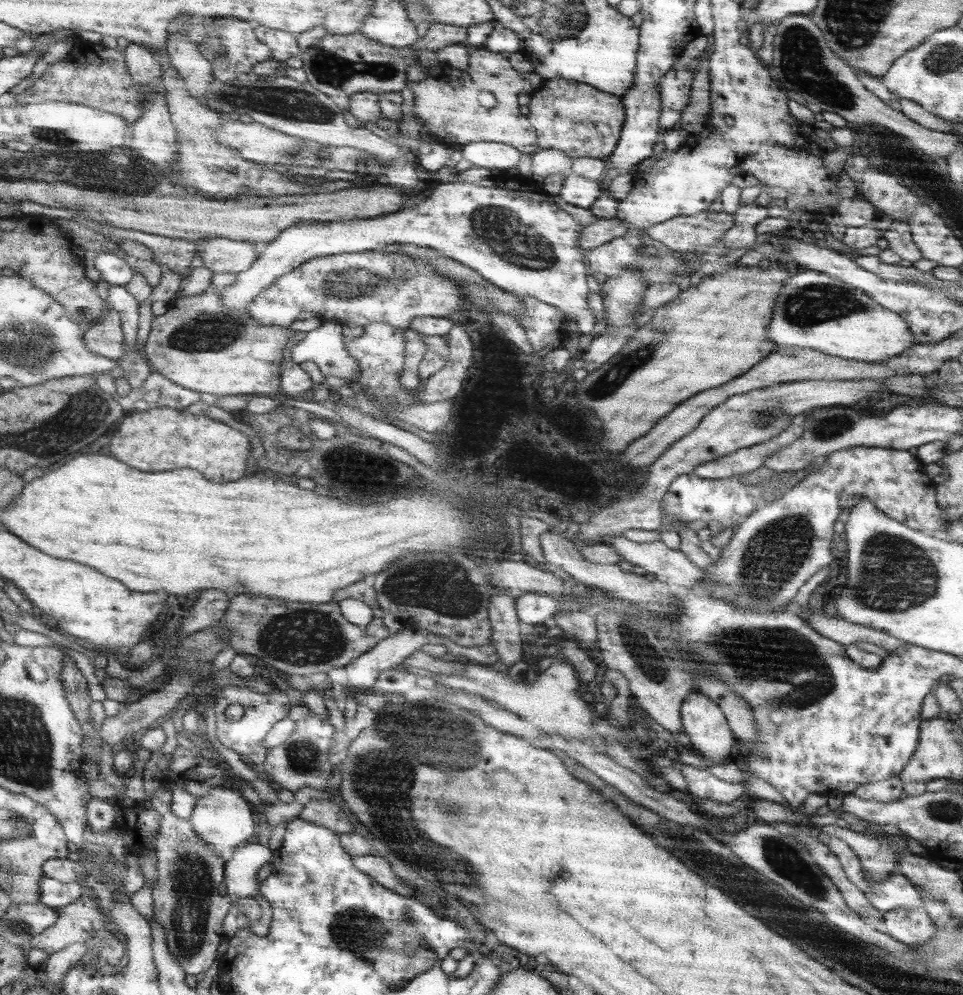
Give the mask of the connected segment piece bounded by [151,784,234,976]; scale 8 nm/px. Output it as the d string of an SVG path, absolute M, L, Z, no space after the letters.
M161 784L151 796L152 808L160 814L160 825L156 844L154 846L157 853L157 886L153 888L154 914L157 922L165 928L167 933L167 946L173 954L175 960L179 960L181 966L187 974L201 974L211 968L211 964L217 961L217 948L221 940L225 939L226 931L224 922L227 914L231 912L233 901L228 896L219 894L219 886L225 880L225 861L226 858L215 852L194 829L190 819L182 819L171 810L171 800L173 800L172 789Z

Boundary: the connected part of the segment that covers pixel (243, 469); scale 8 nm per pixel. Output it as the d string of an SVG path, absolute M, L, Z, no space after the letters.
M153 408L125 418L113 436L111 454L137 470L175 470L193 468L211 482L233 482L249 476L247 460L251 440L231 426L213 418L175 408Z

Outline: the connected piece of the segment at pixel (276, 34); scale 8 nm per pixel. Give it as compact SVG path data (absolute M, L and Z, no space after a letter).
M255 25L254 31L261 42L270 46L275 61L285 62L289 58L301 57L297 35L282 30L270 29L263 25Z

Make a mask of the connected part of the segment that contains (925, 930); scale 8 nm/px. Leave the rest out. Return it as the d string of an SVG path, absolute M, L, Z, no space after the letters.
M922 907L917 909L894 909L882 916L882 929L890 938L909 948L919 948L933 940L933 935L938 933L933 927L933 921L927 917Z

